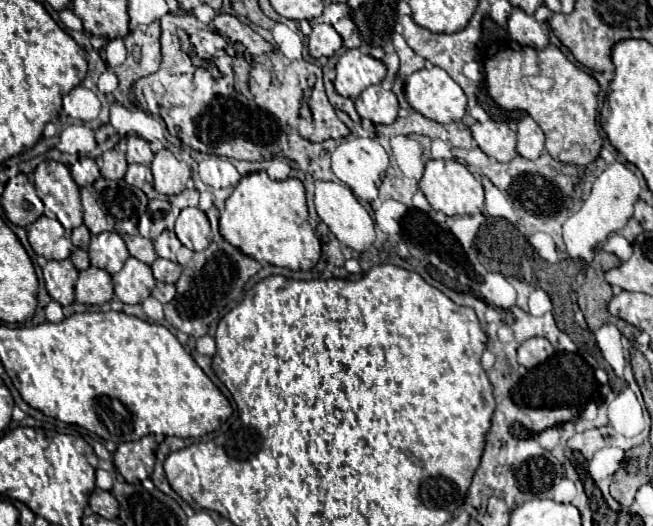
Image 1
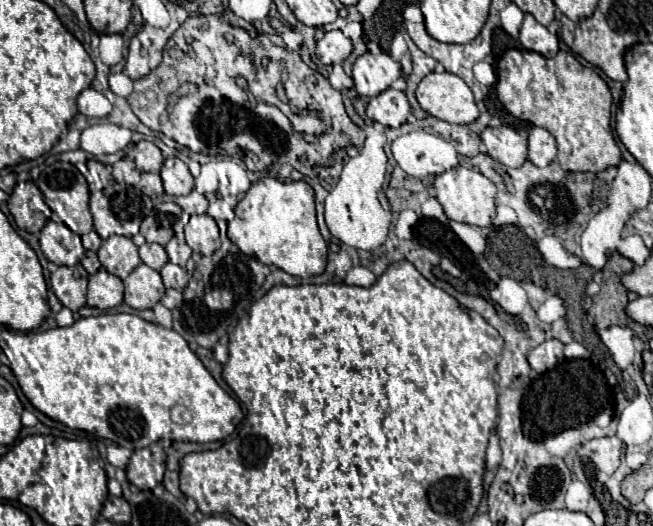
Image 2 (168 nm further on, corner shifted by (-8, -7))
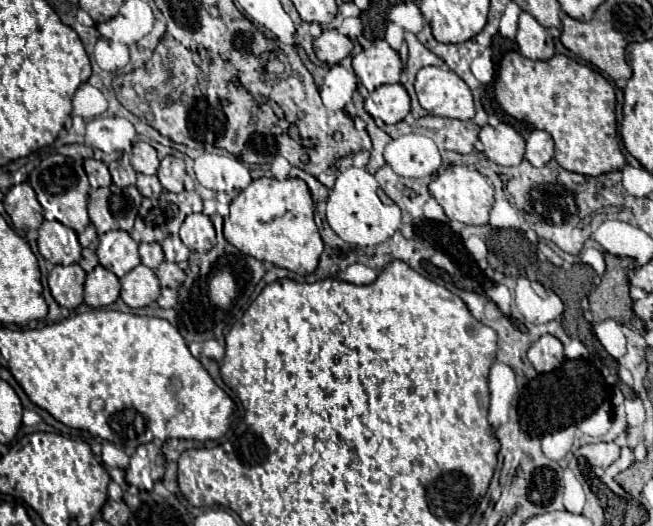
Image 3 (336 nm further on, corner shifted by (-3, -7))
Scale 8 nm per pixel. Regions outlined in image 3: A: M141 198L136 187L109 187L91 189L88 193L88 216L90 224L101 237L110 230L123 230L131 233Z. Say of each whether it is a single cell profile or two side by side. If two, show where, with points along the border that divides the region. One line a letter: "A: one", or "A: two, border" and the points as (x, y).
A: one

